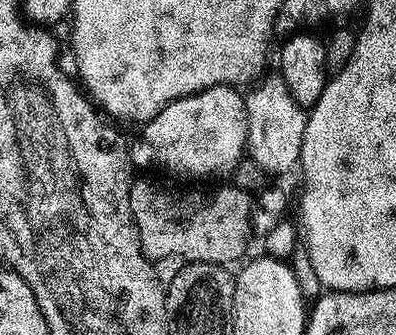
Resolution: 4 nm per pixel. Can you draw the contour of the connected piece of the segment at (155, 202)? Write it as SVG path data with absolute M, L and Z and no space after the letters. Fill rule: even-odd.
M140 175L133 180L130 187L130 211L132 218L136 224L138 231L138 239L140 240L140 249L144 256L153 263L159 263L163 257L181 257L181 262L195 263L201 261L207 265L218 265L221 267L231 266L231 261L236 261L248 249L248 237L250 238L251 218L252 218L252 197L246 191L242 191L237 185L231 183L220 183L217 189L208 189L212 187L188 187L192 189L171 189L168 185L159 185L156 181L147 181L147 176Z

